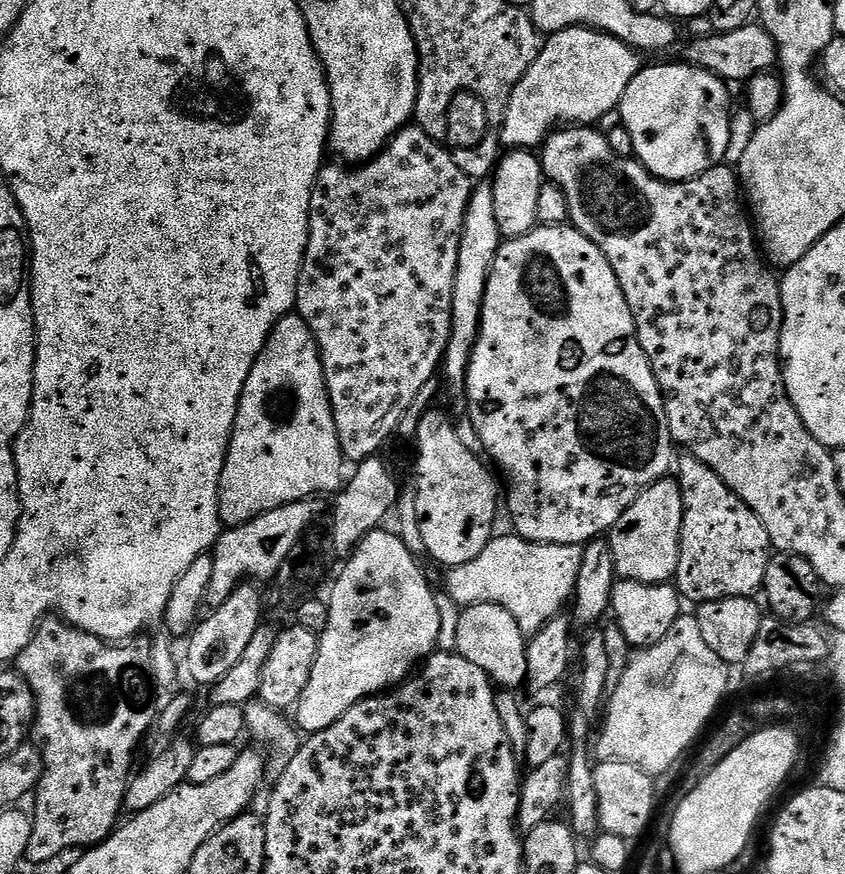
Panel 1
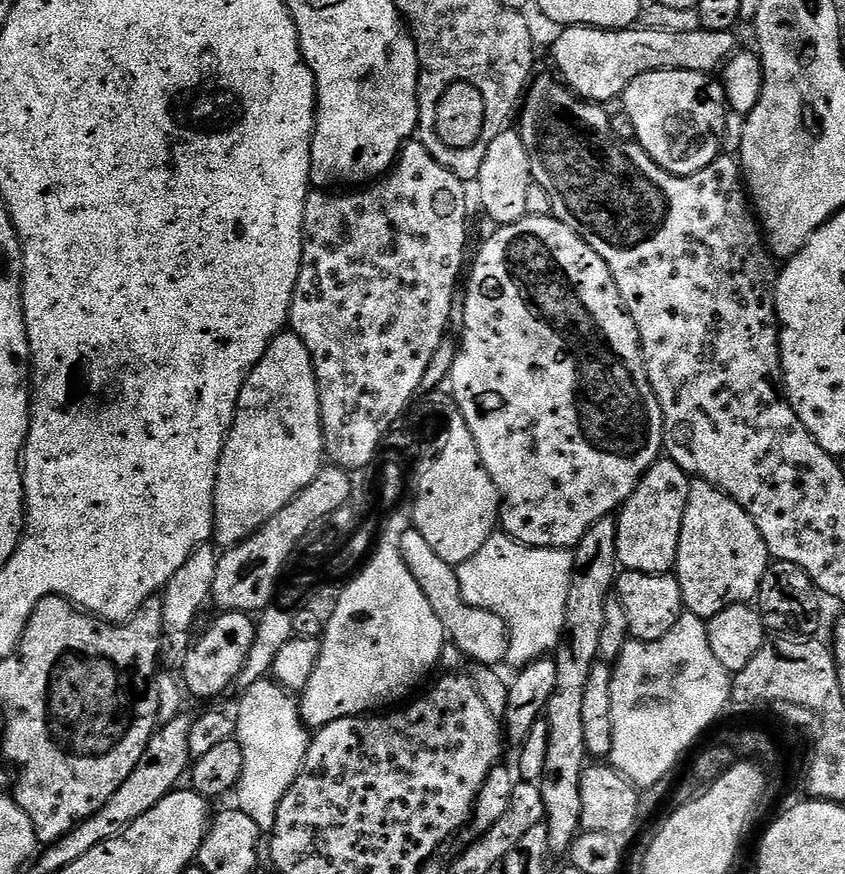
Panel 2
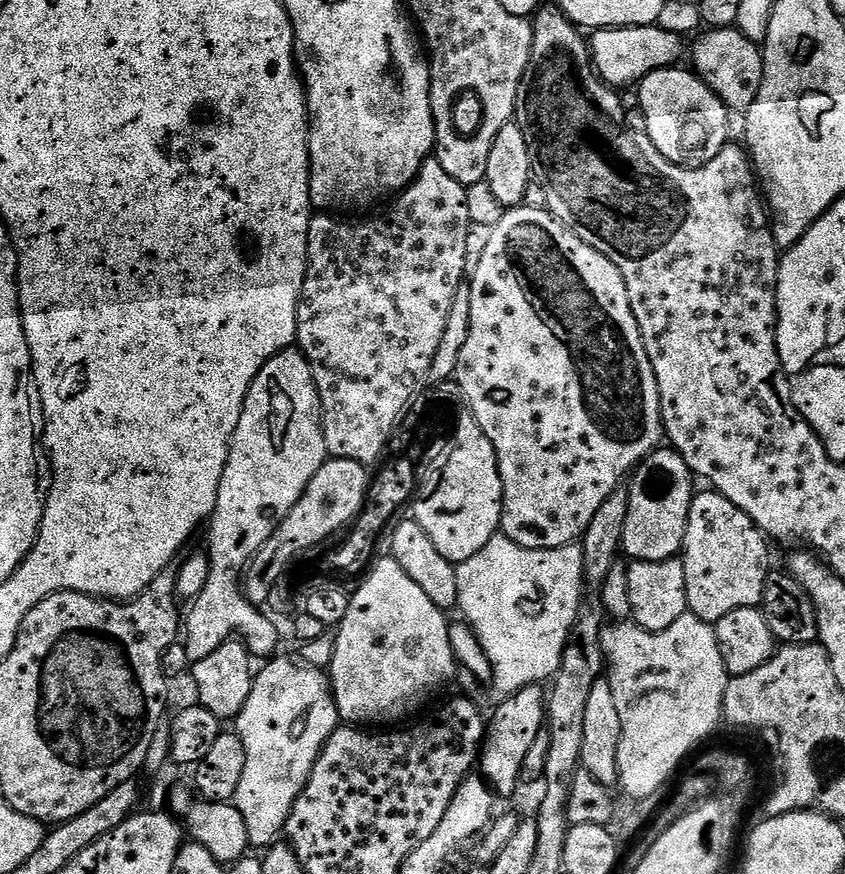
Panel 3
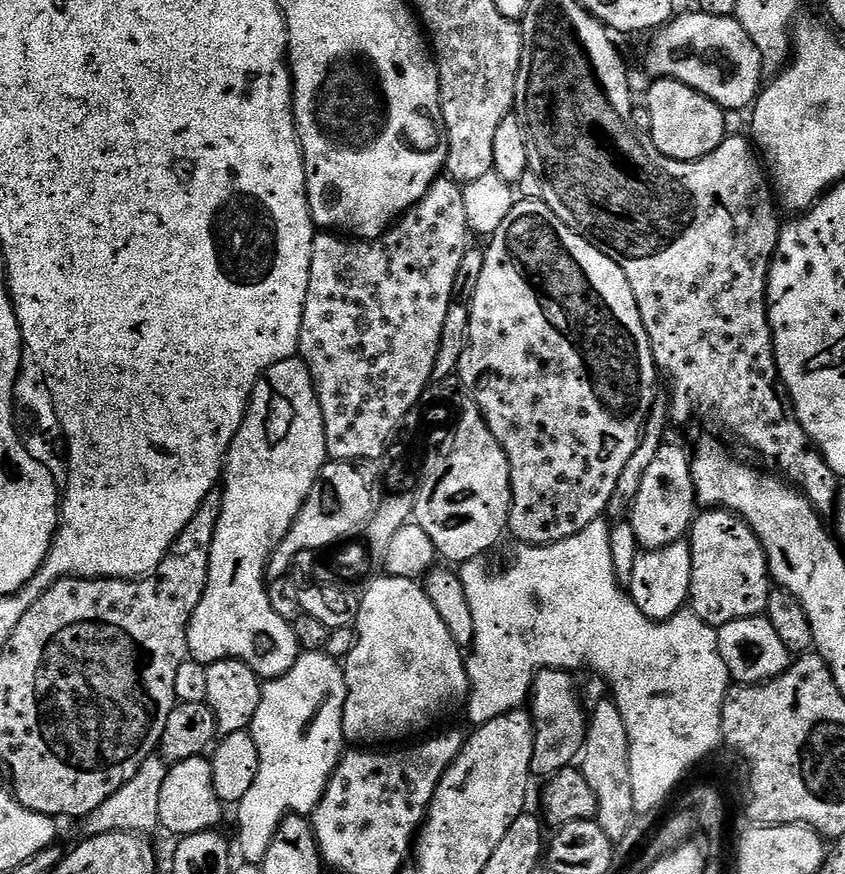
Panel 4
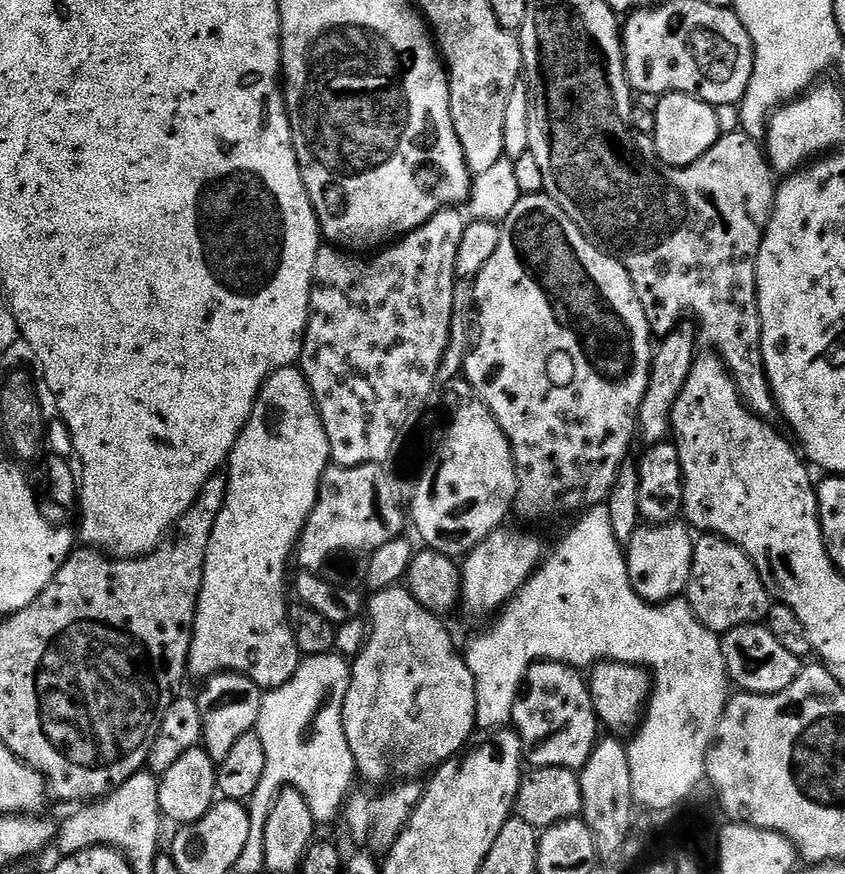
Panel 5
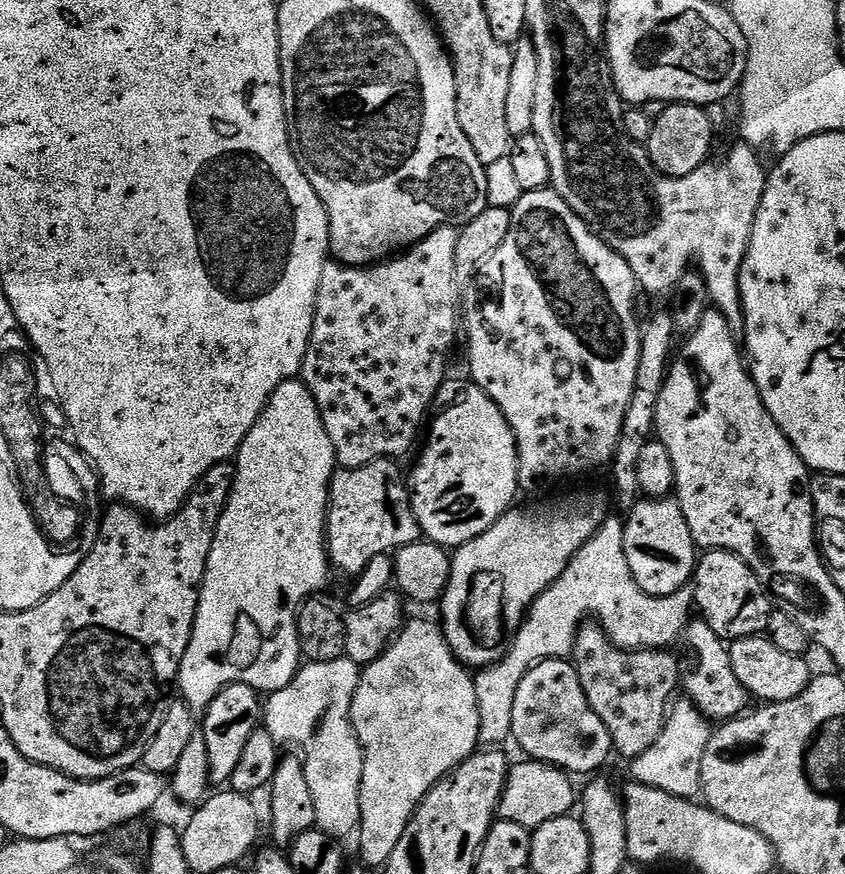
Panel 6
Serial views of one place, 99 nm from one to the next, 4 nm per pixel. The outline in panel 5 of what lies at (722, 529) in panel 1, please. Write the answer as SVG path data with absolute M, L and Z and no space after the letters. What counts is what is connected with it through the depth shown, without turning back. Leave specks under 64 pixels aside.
M711 534L695 541L686 599L698 622L717 634L747 624L764 624L774 603L752 559L734 542Z

